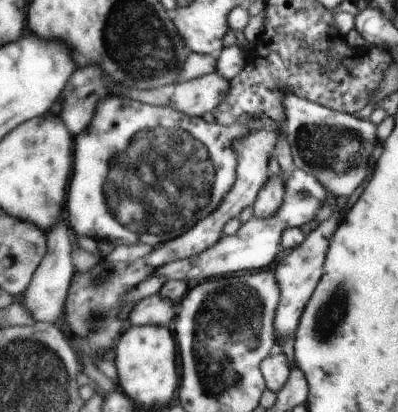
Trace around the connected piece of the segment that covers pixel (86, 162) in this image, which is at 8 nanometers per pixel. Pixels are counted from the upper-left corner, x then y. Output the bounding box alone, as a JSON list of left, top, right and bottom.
[66,96,250,247]

